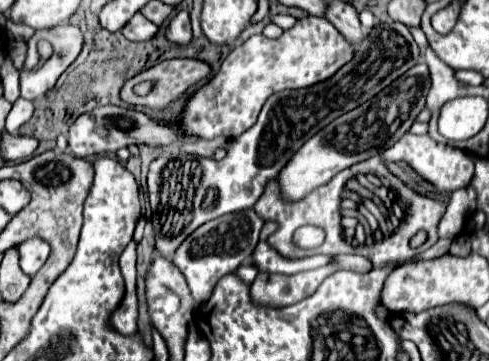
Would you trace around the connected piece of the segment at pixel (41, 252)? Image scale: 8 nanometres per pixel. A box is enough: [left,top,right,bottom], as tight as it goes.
[17,238,49,276]

